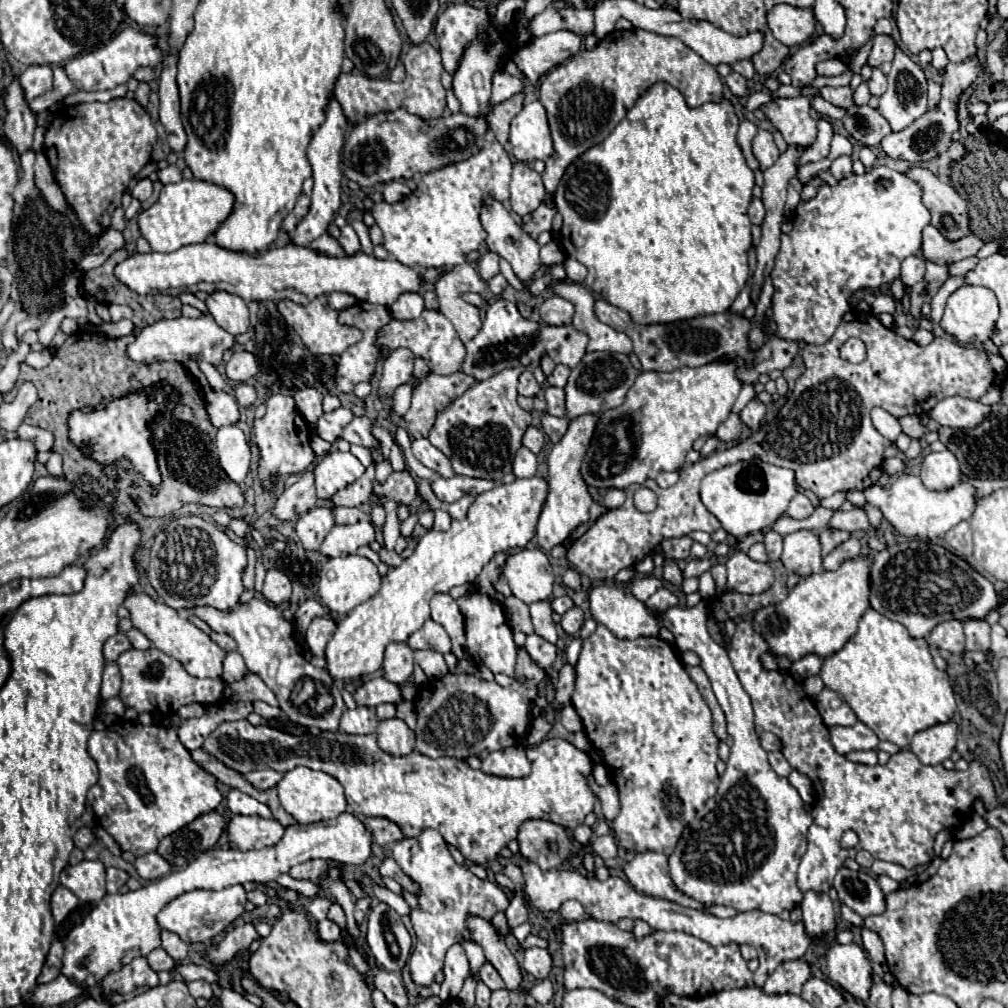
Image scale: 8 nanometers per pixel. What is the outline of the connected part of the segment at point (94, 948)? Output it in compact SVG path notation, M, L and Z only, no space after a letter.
M341 813L335 819L309 823L309 825L291 825L285 827L285 835L277 845L263 847L261 851L237 851L237 849L209 849L201 853L193 863L189 863L181 871L173 871L167 877L161 877L137 891L129 891L125 895L105 895L97 907L85 917L81 925L77 925L65 943L65 955L61 965L61 975L81 987L97 985L105 975L119 971L123 965L131 963L135 957L145 957L153 949L161 945L157 913L165 903L183 895L185 891L195 889L223 889L237 883L269 883L277 881L279 875L287 873L293 865L305 863L309 859L331 859L337 863L355 863L361 865L371 855L373 837L371 831L365 829L361 819L353 813Z

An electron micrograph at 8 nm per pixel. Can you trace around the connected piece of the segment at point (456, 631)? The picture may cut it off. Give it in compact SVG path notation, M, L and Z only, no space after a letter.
M437 593L431 599L431 619L441 623L453 641L453 653L457 659L465 657L465 625L463 615L449 593Z

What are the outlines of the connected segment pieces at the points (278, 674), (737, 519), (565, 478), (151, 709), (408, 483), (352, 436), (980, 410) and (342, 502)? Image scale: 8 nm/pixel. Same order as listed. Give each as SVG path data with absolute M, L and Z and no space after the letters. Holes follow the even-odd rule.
M251 599L249 603L239 605L237 609L231 611L217 611L213 607L195 607L189 613L201 617L213 631L229 633L235 639L247 669L257 673L265 681L265 685L275 693L283 713L293 723L299 723L303 727L317 727L321 731L337 731L341 713L345 709L341 691L325 669L313 667L303 659L293 637L293 625L281 617L281 609L277 609L271 603L265 603L263 599ZM305 679L311 679L315 685L315 691L311 695L299 693Z
M761 459L739 461L735 465L709 473L701 481L701 499L705 507L733 537L745 537L755 531L769 529L787 511L787 505L795 495L795 471L763 463Z
M581 415L581 419L573 419L569 423L567 433L561 437L559 443L553 445L551 455L547 457L549 495L547 495L547 501L543 505L543 511L541 511L539 523L537 523L537 543L543 551L549 551L551 547L563 543L579 523L589 521L589 507L591 507L593 499L591 499L589 489L581 475L581 461L587 453L595 425L597 425L597 415Z
M129 649L117 659L123 687L121 687L121 701L127 707L133 707L137 713L161 713L161 715L173 715L179 707L189 703L201 703L211 705L221 699L223 693L223 679L197 679L191 677L179 661L171 659L169 655L149 649L149 651L137 651Z
M409 471L401 473L391 473L389 479L379 485L375 483L375 495L385 501L385 499L395 499L397 503L411 505L411 501L417 497L417 483L413 481Z
M355 417L343 431L343 437L345 441L349 443L355 443L355 445L363 445L367 449L377 449L379 447L379 441L377 437L373 435L371 431L373 423L369 417Z
M947 397L929 411L929 417L935 419L939 425L973 429L989 415L989 411L991 407L979 401L971 401L965 397Z
M371 465L365 469L365 473L355 483L341 489L333 497L333 503L339 507L359 507L367 503L369 497L373 495L373 481L375 481L375 467Z

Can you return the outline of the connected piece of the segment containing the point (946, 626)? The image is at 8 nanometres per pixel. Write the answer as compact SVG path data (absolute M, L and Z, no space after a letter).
M957 619L939 623L927 637L929 645L935 645L939 649L947 649L955 655L961 655L965 651L965 635L963 635L963 623Z

